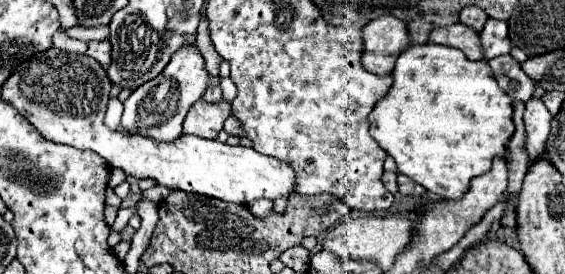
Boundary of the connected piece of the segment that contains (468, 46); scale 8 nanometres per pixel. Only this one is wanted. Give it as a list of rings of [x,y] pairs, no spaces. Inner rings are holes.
[[[462,22],[432,30],[430,42],[458,48],[470,60],[482,60],[484,58],[484,50],[480,50],[480,34],[476,30],[468,30],[468,26],[464,26]]]

